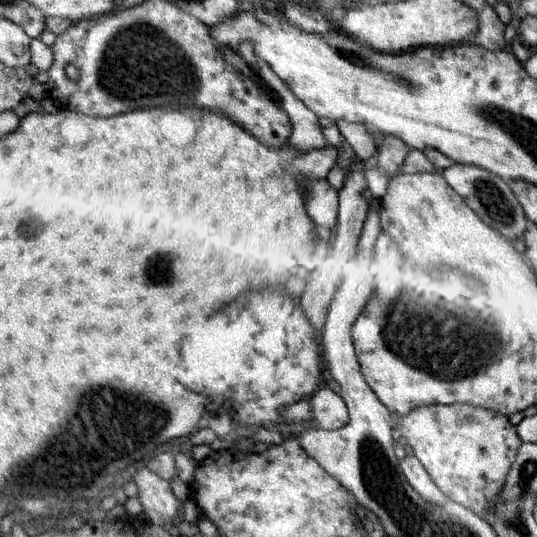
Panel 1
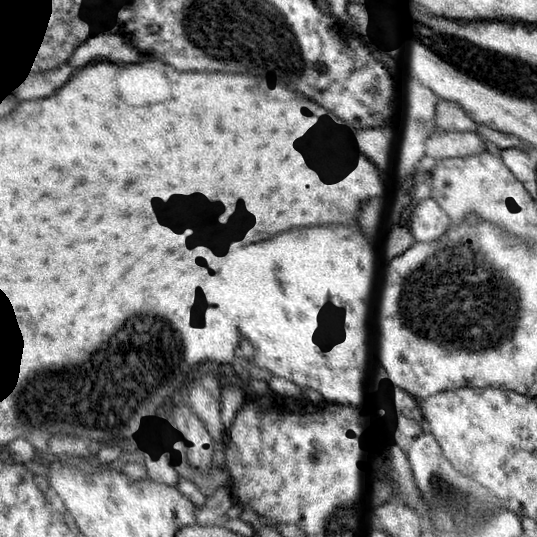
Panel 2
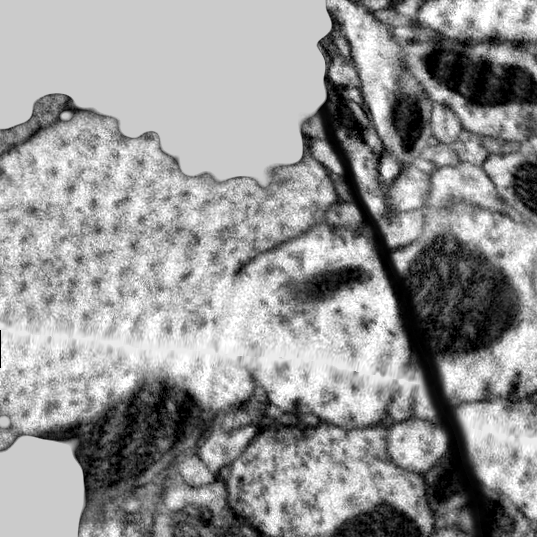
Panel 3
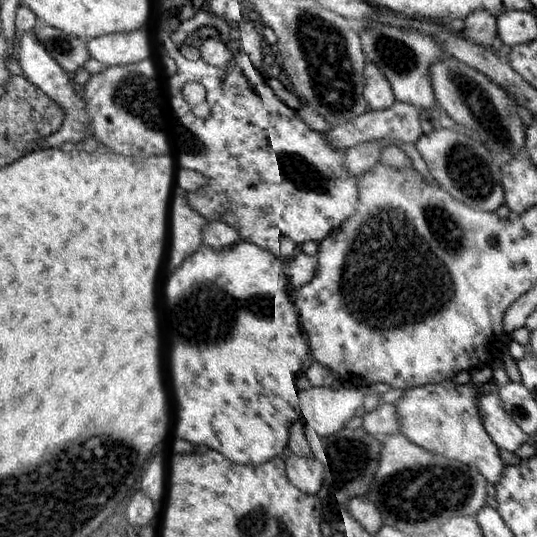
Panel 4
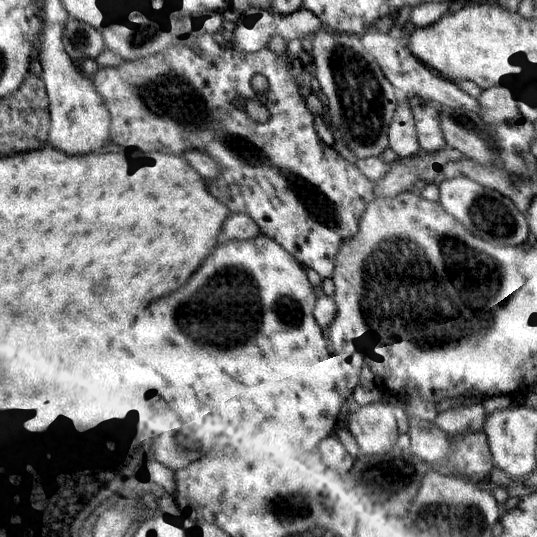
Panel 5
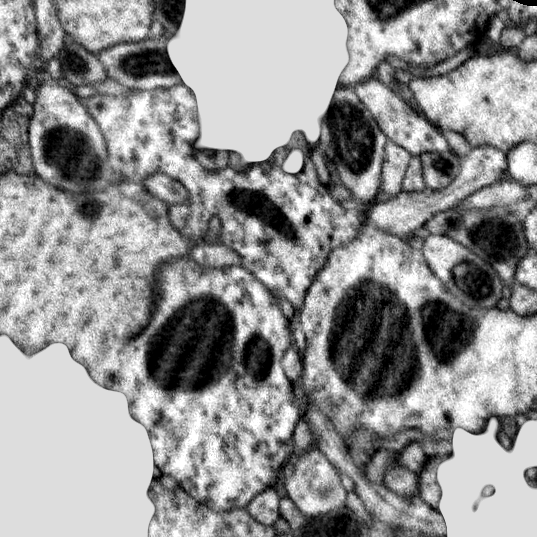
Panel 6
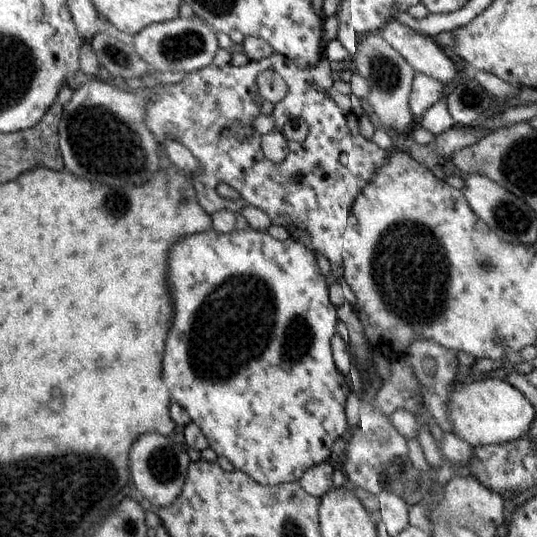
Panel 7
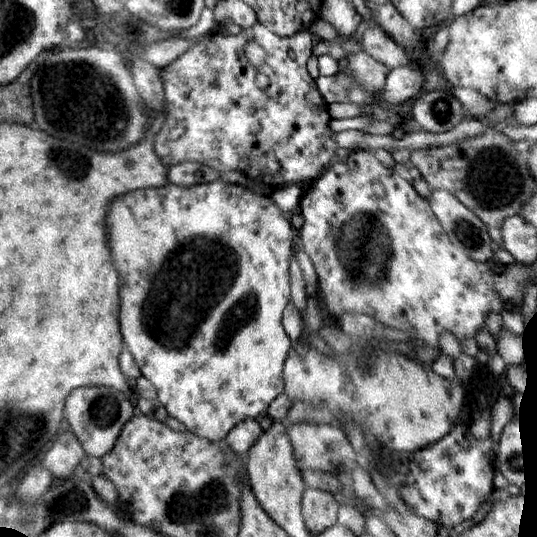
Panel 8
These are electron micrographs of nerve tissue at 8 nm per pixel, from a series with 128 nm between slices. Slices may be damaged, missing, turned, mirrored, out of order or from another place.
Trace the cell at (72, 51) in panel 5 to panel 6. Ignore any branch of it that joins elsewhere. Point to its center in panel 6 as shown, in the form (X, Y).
(80, 67)

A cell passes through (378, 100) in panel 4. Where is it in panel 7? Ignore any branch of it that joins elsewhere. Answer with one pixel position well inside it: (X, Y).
(426, 92)

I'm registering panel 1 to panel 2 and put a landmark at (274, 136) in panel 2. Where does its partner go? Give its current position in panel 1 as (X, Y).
(196, 176)

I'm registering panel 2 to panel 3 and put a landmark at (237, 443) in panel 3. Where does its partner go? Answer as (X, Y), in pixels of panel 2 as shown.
(218, 412)

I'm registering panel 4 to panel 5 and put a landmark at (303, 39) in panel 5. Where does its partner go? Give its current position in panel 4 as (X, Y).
(258, 10)

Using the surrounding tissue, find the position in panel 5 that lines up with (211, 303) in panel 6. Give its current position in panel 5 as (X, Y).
(233, 267)

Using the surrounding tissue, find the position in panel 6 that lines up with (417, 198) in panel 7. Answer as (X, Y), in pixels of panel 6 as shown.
(381, 260)

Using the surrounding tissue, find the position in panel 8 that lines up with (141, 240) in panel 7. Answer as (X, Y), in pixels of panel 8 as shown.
(104, 193)

